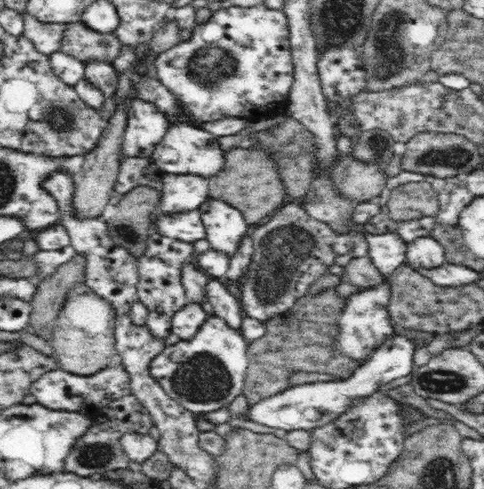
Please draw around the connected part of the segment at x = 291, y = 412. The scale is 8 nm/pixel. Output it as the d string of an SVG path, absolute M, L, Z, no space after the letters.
M394 334L386 339L372 354L371 358L351 373L347 379L339 382L316 382L302 384L269 396L258 403L248 406L244 417L254 423L264 424L270 428L290 430L306 430L335 422L352 403L362 401L378 391L380 384L386 384L411 374L414 367L414 352L420 347L416 340L406 335Z

